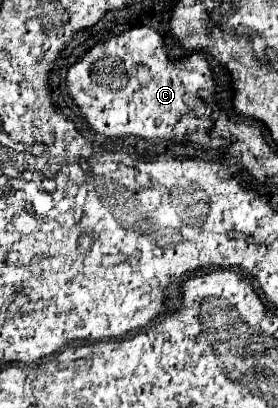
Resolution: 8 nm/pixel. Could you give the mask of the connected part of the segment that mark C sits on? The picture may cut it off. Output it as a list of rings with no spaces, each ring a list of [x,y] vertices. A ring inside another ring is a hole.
[[[132,28],[120,34],[106,34],[102,42],[94,44],[86,54],[68,68],[66,92],[74,106],[84,114],[84,120],[106,138],[136,136],[142,140],[158,140],[170,136],[176,142],[176,120],[182,112],[194,110],[198,116],[211,115],[212,110],[194,91],[217,88],[214,73],[202,54],[192,54],[188,60],[170,60],[162,36],[154,28]]]

